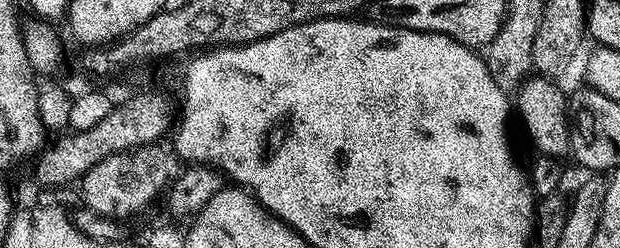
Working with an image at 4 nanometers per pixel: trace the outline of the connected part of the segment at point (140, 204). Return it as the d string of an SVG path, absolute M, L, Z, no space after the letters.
M159 146L133 148L130 152L105 158L105 162L97 162L97 166L83 175L82 184L82 203L86 207L108 220L122 222L126 216L137 215L159 191L160 195L168 187L167 160Z

